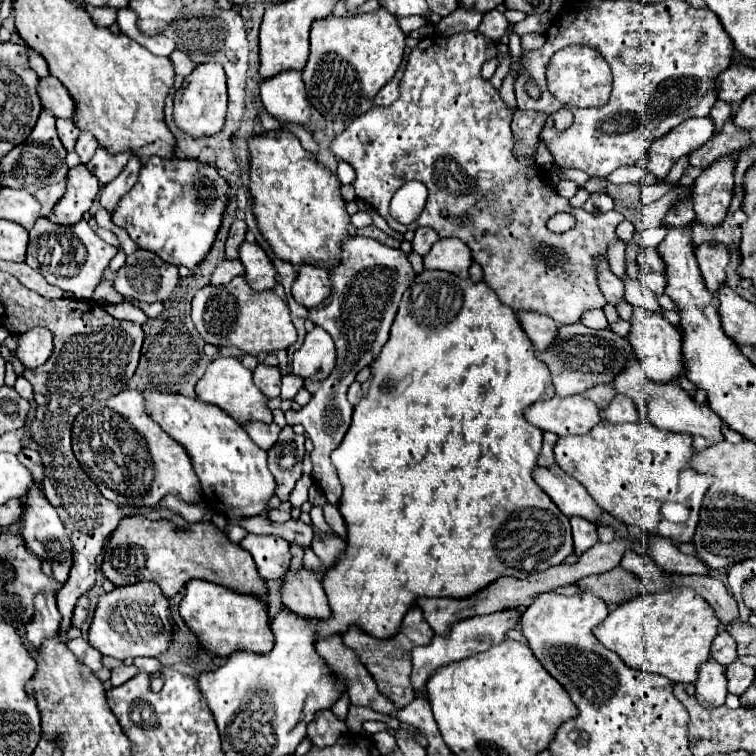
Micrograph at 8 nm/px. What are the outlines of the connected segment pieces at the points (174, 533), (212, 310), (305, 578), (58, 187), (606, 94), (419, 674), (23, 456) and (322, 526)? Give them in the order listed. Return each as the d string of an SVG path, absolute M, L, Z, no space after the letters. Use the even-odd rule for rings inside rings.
M142 514L122 518L118 528L110 534L102 574L114 586L128 586L142 580L156 582L166 598L182 592L186 582L192 578L222 584L242 594L268 594L266 582L260 580L252 556L238 544L230 542L228 536L212 522L194 522L178 528L174 522L170 524L170 520L148 520Z
M236 276L232 282L224 284L224 286L204 286L196 292L194 300L192 300L192 322L198 330L198 334L214 346L236 346L246 354L252 356L262 356L268 354L272 350L282 350L282 348L290 348L296 342L296 328L290 320L290 310L286 306L284 300L280 300L276 296L274 290L264 290L264 292L254 292L248 282L242 276Z
M300 566L300 570L288 570L280 586L282 604L292 612L308 618L330 618L328 598L318 580L318 574Z
M64 180L46 188L40 188L34 198L40 202L40 216L48 216L48 212L56 206L56 200L60 200L60 196L64 194Z
M568 46L552 56L552 70L548 70L548 86L550 92L564 104L582 108L602 106L610 98L612 72L600 52L588 46Z
M502 610L496 614L488 614L488 616L474 616L474 618L460 620L456 624L452 624L448 636L434 636L432 644L414 648L414 652L412 652L412 666L414 666L412 668L412 686L414 686L414 690L420 692L436 668L450 664L450 662L456 662L456 660L464 660L468 656L474 656L478 652L488 650L494 644L500 644L504 640L506 632L516 628L518 620L520 620L520 614L514 610Z
M24 448L24 450L18 452L18 458L20 458L20 462L30 470L32 480L34 480L36 484L40 484L42 478L44 478L44 468L42 468L42 464L40 464L40 454L38 454L36 450Z
M313 506L309 513L310 513L312 525L314 527L318 528L322 532L326 532L328 534L332 534L336 536L336 534L332 532L331 528L326 523L323 515L323 509L321 507Z

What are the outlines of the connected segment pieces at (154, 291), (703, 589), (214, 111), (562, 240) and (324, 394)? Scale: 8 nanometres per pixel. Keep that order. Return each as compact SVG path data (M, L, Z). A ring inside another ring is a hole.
M138 248L114 276L114 288L128 298L164 302L178 284L178 268L154 252Z
M672 576L674 584L682 584L694 588L716 612L722 626L728 626L732 620L738 620L738 604L734 596L726 590L726 586L714 576Z
M200 64L192 70L192 74L188 74L184 78L182 88L176 90L174 120L180 130L184 130L192 136L212 136L212 134L220 132L220 128L224 126L224 118L226 118L226 74L224 74L224 68L220 68L220 64Z
M478 32L422 38L408 58L400 80L400 98L388 108L374 106L364 116L352 120L350 126L334 138L330 148L336 158L358 170L358 184L352 184L356 196L368 202L390 228L404 234L408 230L414 232L420 226L430 226L440 238L456 236L464 240L472 250L472 258L484 270L484 282L496 292L502 304L512 310L522 308L546 314L558 324L574 324L580 320L582 312L604 308L606 304L598 288L594 256L606 254L608 244L618 240L614 230L624 216L616 210L594 216L584 208L572 208L566 198L558 196L558 192L542 180L540 168L524 166L512 156L512 112L504 106L492 84L480 76L482 64L496 56L496 42L486 40ZM404 180L418 180L430 192L424 212L410 226L398 224L388 216L388 204ZM556 212L570 212L576 218L576 226L564 234L550 232L546 222ZM460 214L470 216L470 220L454 220Z
M348 236L342 244L340 264L336 268L330 268L332 292L328 300L308 312L308 320L332 336L336 344L336 368L322 382L304 380L304 388L312 394L312 398L300 412L286 412L286 422L290 426L304 426L306 434L312 438L312 478L326 494L326 500L332 504L338 504L342 496L342 484L336 468L330 462L330 454L340 446L344 434L350 428L352 404L346 400L348 386L364 366L372 364L372 360L386 344L400 298L412 284L414 276L416 274L402 250L388 248L372 238Z

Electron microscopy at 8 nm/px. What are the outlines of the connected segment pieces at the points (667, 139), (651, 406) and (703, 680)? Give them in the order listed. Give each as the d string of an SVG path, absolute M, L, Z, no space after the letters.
M710 116L684 120L666 136L654 140L646 152L648 164L644 170L654 172L658 180L666 178L670 168L678 162L678 158L696 150L704 140L710 140L714 134L714 122Z
M632 356L632 360L628 360L628 366L614 378L614 388L616 392L632 398L638 408L642 410L642 414L656 426L662 430L670 430L670 432L686 432L692 434L692 448L694 450L704 450L708 448L708 444L716 444L716 440L724 440L720 428L722 428L722 420L708 408L708 406L698 406L690 394L686 390L682 390L676 382L668 382L668 384L656 384L652 382L646 374L642 364L636 360L636 356Z
M708 660L698 666L698 680L694 682L696 686L696 698L700 704L708 706L720 706L726 700L726 666Z

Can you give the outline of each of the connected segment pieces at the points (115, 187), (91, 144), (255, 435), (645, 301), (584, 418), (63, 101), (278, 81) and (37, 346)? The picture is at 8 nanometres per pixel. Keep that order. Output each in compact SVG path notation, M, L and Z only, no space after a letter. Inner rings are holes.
M132 156L126 164L126 168L122 170L122 174L118 178L114 178L110 184L104 186L102 194L100 194L100 204L104 206L106 212L114 212L120 198L132 190L132 186L138 182L138 172L140 172L140 160L136 156Z
M80 132L80 138L78 138L78 142L76 142L76 154L80 156L80 160L82 160L82 164L88 164L90 162L90 158L94 156L94 152L96 152L96 140L90 136L90 134L86 134L86 132Z
M250 422L244 426L244 430L250 434L250 438L262 448L262 450L270 450L276 442L278 442L278 434L280 428L272 422L272 424L262 424L262 422Z
M626 278L624 280L624 298L632 304L632 306L644 306L646 310L658 312L660 314L660 304L654 296L654 292L650 292L648 288L644 288L644 284L638 278Z
M582 394L566 398L554 396L550 400L536 402L524 410L524 418L532 426L558 436L586 434L600 422L598 406L592 404L592 400L586 400Z
M44 76L38 82L38 96L46 110L50 110L56 118L74 118L76 106L68 90L54 76Z
M288 70L270 80L264 80L260 94L264 108L278 122L304 126L310 120L310 106L300 72Z
M32 328L18 336L16 356L26 368L42 366L52 354L52 334L46 328Z

